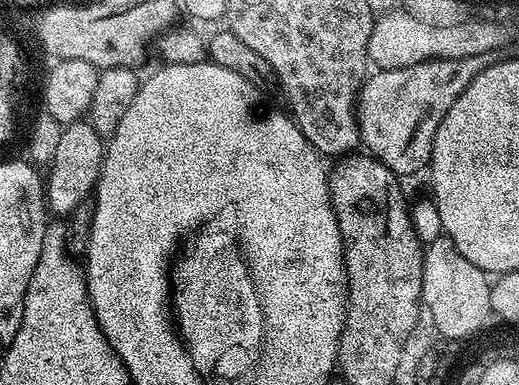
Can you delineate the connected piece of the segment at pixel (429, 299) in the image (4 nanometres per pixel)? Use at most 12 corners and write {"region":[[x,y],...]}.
{"region":[[442,234],[426,245],[422,299],[449,336],[487,306],[481,274]]}

